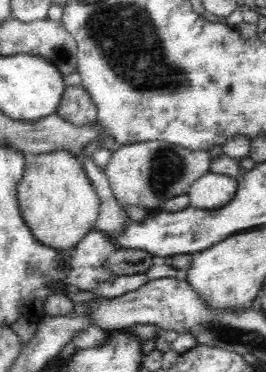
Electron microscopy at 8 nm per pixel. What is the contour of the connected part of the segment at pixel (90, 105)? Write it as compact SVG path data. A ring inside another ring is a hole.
M82 84L64 88L57 114L77 127L90 127L98 123L96 104Z

